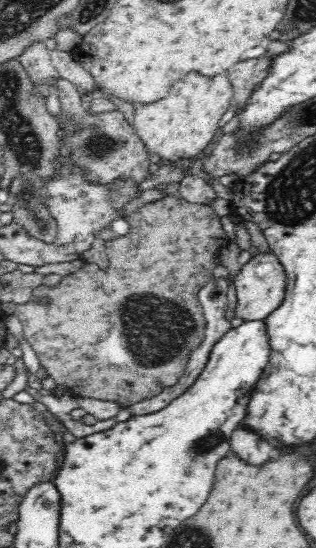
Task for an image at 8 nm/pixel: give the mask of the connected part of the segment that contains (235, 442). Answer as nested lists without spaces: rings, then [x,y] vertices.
[[[246,428],[233,430],[230,437],[230,446],[248,464],[262,464],[262,462],[266,462],[270,458],[280,456],[280,450],[276,450],[262,436],[258,436],[256,432],[250,432]]]

